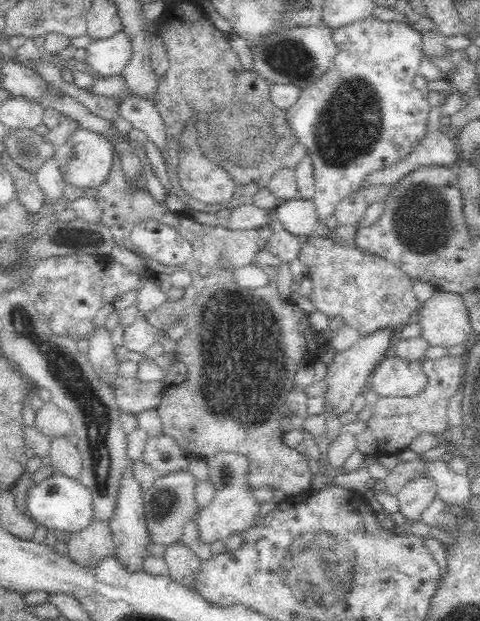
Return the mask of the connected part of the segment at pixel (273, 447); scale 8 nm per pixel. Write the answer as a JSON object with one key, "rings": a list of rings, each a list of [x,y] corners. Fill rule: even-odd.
{"rings":[[[114,153],[114,165],[106,182],[96,190],[95,199],[101,206],[101,219],[114,237],[116,245],[135,252],[130,240],[130,233],[141,223],[149,219],[161,220],[163,224],[173,225],[180,236],[192,245],[191,259],[181,267],[192,277],[192,282],[186,287],[181,299],[174,299],[155,307],[146,315],[146,320],[159,332],[167,332],[173,325],[183,322],[187,329],[185,335],[175,345],[175,359],[187,367],[185,381],[179,385],[165,388],[161,403],[156,407],[161,420],[161,431],[172,437],[181,449],[197,457],[205,457],[219,452],[235,452],[244,455],[249,461],[249,471],[246,472],[246,484],[250,489],[270,486],[284,491],[288,497],[299,496],[311,489],[313,473],[310,471],[305,453],[289,448],[283,442],[284,432],[279,427],[279,413],[288,394],[296,389],[297,370],[302,369],[301,362],[314,362],[319,349],[327,344],[331,333],[345,326],[341,318],[330,318],[330,329],[317,334],[311,330],[308,318],[302,309],[295,307],[286,299],[280,297],[277,289],[275,270],[258,262],[258,252],[264,249],[266,241],[277,228],[278,223],[265,222],[256,228],[231,231],[225,226],[208,226],[202,224],[189,214],[169,213],[165,204],[156,201],[142,184],[140,188],[129,187],[127,178],[123,175],[118,155]],[[254,265],[260,267],[267,275],[267,285],[257,289],[245,289],[239,286],[234,278],[235,269]]]}

